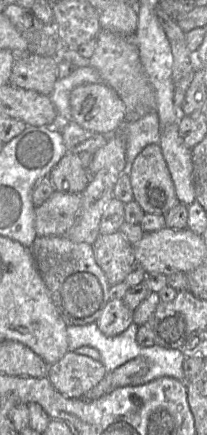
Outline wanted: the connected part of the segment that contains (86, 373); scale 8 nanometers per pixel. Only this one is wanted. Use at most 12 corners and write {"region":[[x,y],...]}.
{"region":[[68,351],[46,377],[80,399],[106,373],[100,361]]}

